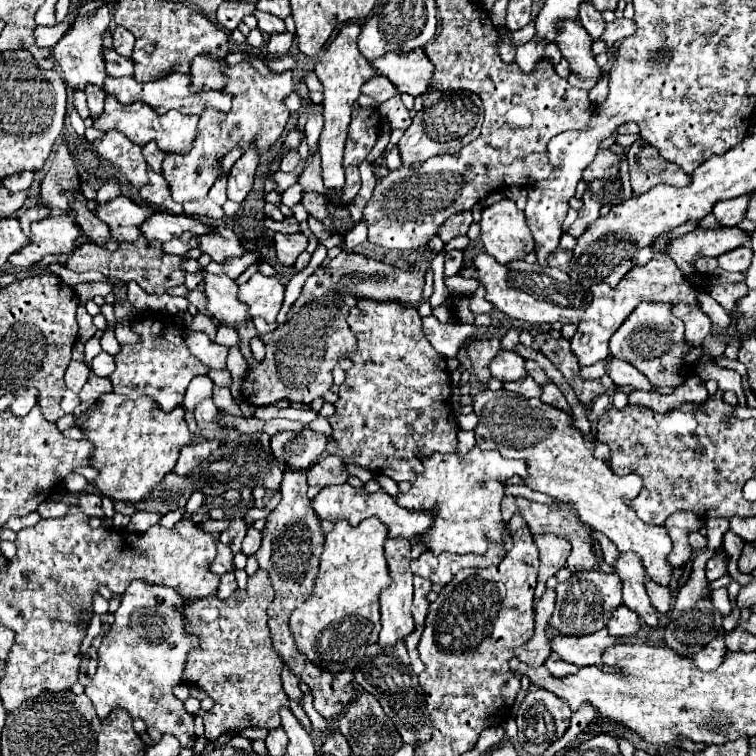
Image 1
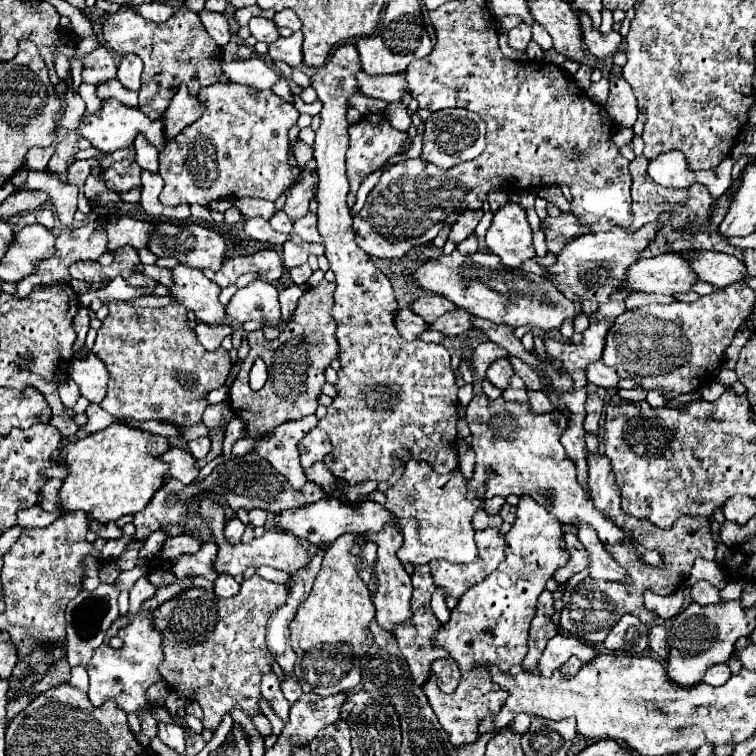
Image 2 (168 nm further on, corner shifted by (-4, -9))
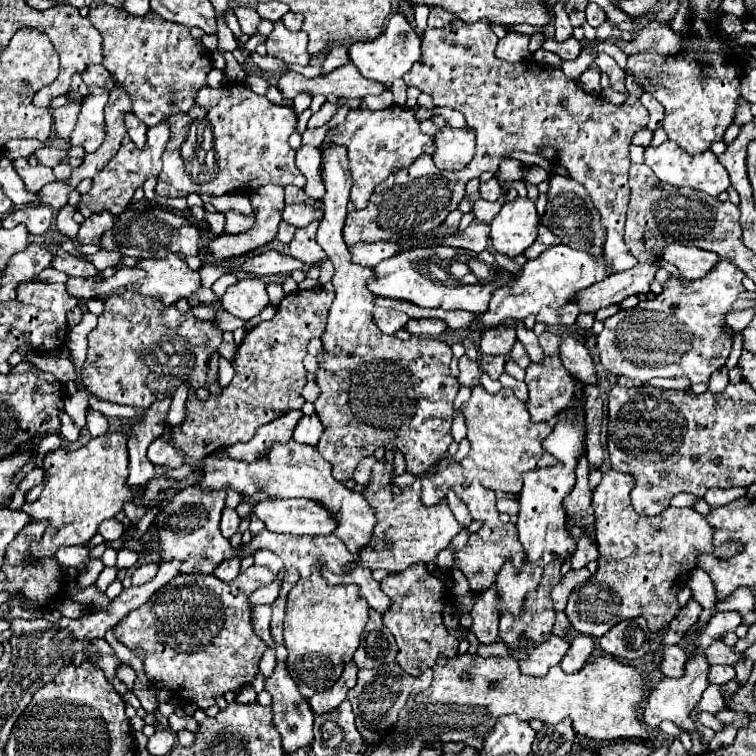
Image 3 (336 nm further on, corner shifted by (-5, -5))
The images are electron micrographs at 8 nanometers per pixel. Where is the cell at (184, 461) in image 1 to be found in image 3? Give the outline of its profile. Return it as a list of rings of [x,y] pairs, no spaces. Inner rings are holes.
[[[156,438],[148,448],[148,458],[156,466],[166,468],[180,468],[184,464],[184,458],[178,448],[172,446],[172,442],[166,442],[164,438]]]

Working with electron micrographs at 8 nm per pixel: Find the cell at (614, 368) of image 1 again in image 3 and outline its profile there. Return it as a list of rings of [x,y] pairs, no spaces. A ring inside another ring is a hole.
[[[564,338],[560,346],[560,356],[568,372],[572,372],[582,384],[596,384],[596,366],[586,346],[574,338]]]

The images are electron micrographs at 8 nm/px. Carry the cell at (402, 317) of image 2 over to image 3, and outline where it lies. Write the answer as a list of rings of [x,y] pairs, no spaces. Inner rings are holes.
[[[376,308],[374,310],[374,320],[378,324],[378,328],[386,334],[396,334],[398,330],[402,330],[410,316],[404,314],[404,312],[398,312],[398,310],[388,310],[388,308]]]

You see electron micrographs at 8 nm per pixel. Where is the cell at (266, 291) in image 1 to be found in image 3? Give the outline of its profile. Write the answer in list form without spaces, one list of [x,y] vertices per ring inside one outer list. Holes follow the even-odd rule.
[[[242,278],[236,286],[230,286],[220,298],[222,308],[240,320],[258,316],[268,304],[266,282],[262,278]]]

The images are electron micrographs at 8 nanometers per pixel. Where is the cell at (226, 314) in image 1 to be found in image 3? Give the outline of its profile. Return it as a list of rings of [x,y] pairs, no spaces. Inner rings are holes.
[[[178,254],[140,260],[138,266],[146,270],[146,278],[128,284],[126,288],[146,296],[158,296],[166,306],[176,304],[180,298],[188,300],[202,288],[200,274],[190,270]]]

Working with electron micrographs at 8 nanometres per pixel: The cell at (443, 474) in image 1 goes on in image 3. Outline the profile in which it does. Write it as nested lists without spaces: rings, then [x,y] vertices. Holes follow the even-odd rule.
[[[386,450],[386,460],[388,460],[386,466],[378,464],[378,462],[374,464],[372,480],[368,484],[368,490],[364,492],[364,498],[370,502],[370,506],[378,514],[378,524],[374,528],[374,536],[386,538],[390,542],[390,548],[382,550],[382,552],[374,552],[372,546],[368,546],[358,554],[358,562],[362,566],[370,568],[370,570],[384,568],[388,572],[402,572],[410,564],[416,564],[416,562],[434,562],[438,552],[444,550],[450,544],[450,540],[462,530],[462,524],[456,522],[454,514],[448,508],[446,498],[442,498],[434,506],[426,506],[422,502],[422,498],[420,498],[420,494],[422,494],[420,478],[406,488],[392,484],[394,450]]]

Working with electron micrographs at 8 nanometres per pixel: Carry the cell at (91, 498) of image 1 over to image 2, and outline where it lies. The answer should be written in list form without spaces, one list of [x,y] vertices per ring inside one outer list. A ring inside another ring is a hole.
[[[93,522],[91,524],[91,530],[99,536],[99,538],[105,538],[105,540],[115,540],[115,538],[121,538],[121,528],[115,524],[115,522],[107,522],[107,524],[99,524],[99,522]]]

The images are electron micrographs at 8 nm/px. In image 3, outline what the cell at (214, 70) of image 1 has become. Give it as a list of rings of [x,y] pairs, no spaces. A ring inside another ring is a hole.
[[[168,120],[158,122],[158,126],[148,128],[148,140],[146,140],[146,150],[138,150],[134,148],[132,142],[128,142],[126,146],[122,146],[116,156],[94,176],[92,180],[92,190],[88,194],[82,196],[78,210],[84,214],[84,218],[90,218],[96,212],[108,210],[112,214],[122,214],[122,210],[126,210],[132,194],[136,188],[140,188],[150,176],[158,176],[162,170],[162,154],[166,150],[166,142],[170,138],[170,126]]]

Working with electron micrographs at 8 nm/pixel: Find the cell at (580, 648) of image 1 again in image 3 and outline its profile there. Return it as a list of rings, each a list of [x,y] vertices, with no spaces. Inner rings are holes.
[[[552,634],[544,644],[536,646],[536,648],[530,648],[528,660],[520,662],[522,674],[546,676],[548,670],[562,660],[562,656],[566,654],[568,646],[570,646],[568,638],[560,638],[560,636]]]

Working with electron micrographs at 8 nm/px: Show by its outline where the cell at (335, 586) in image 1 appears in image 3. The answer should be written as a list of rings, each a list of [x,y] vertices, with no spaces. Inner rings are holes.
[[[314,566],[310,578],[298,580],[288,594],[284,618],[284,642],[288,648],[288,672],[300,694],[310,698],[334,686],[346,662],[352,662],[360,636],[368,620],[368,602],[358,594],[358,586],[332,586],[322,576],[322,566]]]

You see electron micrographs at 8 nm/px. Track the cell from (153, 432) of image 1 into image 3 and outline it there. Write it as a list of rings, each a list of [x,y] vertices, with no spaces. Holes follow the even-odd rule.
[[[106,432],[98,438],[90,438],[90,442],[74,452],[54,450],[44,458],[46,468],[46,488],[42,490],[36,502],[26,502],[22,510],[30,514],[32,520],[50,520],[50,528],[46,530],[40,544],[34,546],[34,558],[52,556],[60,546],[70,544],[86,544],[98,530],[100,522],[106,518],[114,518],[122,512],[126,502],[134,500],[134,486],[126,484],[128,478],[128,450],[126,450],[126,434],[122,432]]]

